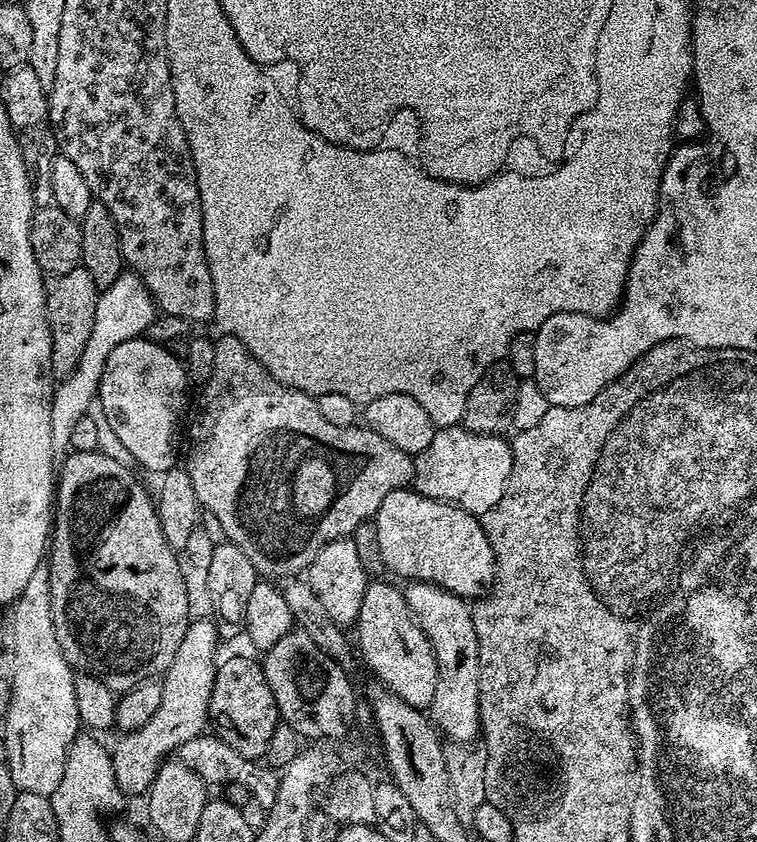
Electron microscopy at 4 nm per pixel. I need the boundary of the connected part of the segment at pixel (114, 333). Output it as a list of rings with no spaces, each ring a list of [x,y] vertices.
[[[125,270],[110,287],[103,289],[96,297],[94,310],[94,330],[90,330],[90,342],[86,342],[86,350],[82,350],[82,358],[78,358],[78,366],[69,376],[63,377],[52,389],[52,405],[50,406],[50,446],[53,461],[63,461],[68,455],[72,443],[70,434],[74,425],[93,411],[100,395],[102,370],[106,370],[106,358],[114,346],[122,346],[122,342],[130,342],[143,337],[148,328],[156,320],[158,309],[152,295],[146,290],[135,272]]]

